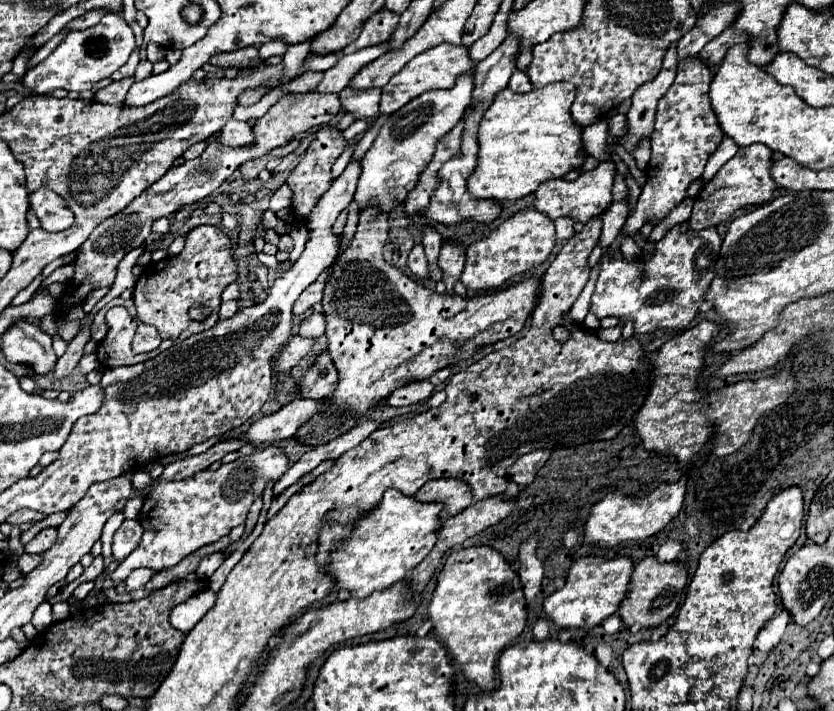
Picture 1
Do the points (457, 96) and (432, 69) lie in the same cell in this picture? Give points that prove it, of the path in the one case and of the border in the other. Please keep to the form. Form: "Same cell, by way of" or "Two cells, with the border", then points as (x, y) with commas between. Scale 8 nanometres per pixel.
Two cells, with the border (390, 114), (403, 108), (406, 103), (419, 97), (422, 93), (431, 90), (451, 89), (454, 86), (456, 77), (469, 71), (474, 63)

